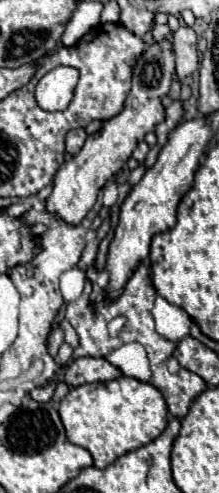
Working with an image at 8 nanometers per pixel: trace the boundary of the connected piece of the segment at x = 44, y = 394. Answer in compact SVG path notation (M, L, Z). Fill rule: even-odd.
M51 383L51 385L47 385L47 387L35 387L35 389L31 391L31 397L33 397L35 401L49 401L51 395L53 395L53 391L55 391L55 385L57 385L57 383Z

